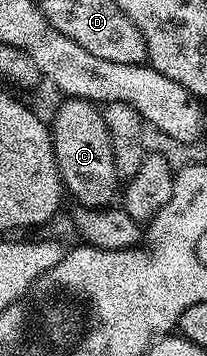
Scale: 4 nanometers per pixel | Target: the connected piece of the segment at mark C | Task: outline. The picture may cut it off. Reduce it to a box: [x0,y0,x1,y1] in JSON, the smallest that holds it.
[50,97,118,206]

